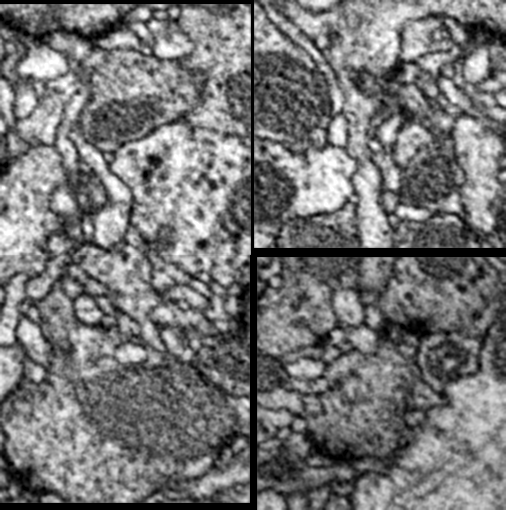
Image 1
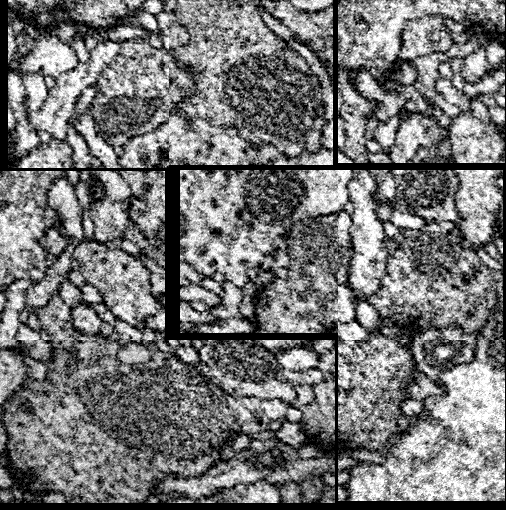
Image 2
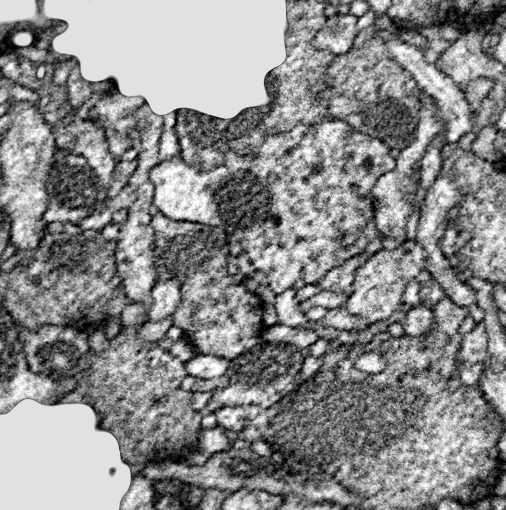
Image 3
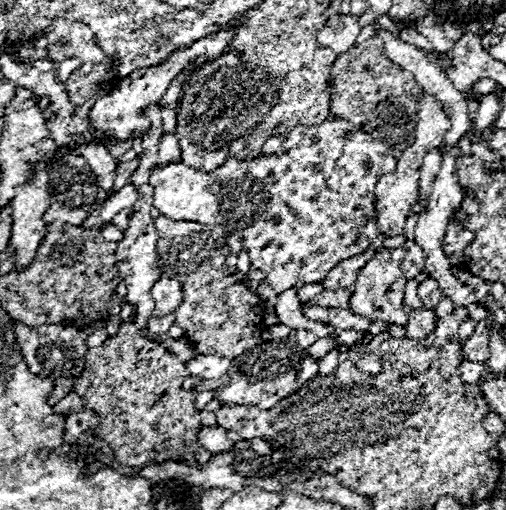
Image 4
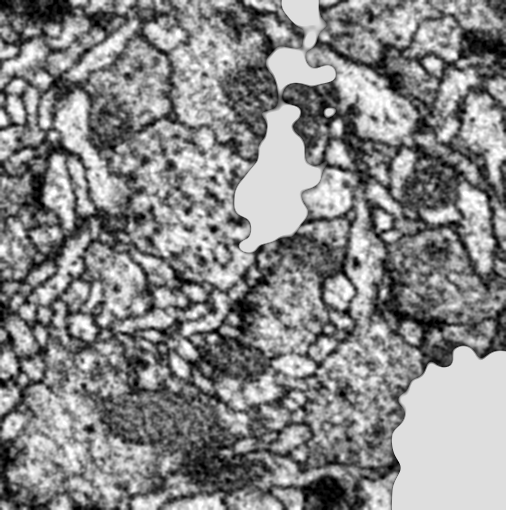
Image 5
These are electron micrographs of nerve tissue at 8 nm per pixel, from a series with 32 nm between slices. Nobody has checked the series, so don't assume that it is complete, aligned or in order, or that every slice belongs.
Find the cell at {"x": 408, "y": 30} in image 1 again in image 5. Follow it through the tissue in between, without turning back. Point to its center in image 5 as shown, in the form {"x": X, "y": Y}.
{"x": 445, "y": 38}

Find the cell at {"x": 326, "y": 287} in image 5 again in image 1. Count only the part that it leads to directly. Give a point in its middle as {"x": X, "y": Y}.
{"x": 347, "y": 304}

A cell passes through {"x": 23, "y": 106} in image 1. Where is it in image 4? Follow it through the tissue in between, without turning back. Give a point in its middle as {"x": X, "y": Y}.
{"x": 483, "y": 87}

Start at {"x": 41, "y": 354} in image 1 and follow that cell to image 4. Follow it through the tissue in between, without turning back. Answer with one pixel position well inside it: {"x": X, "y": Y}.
{"x": 475, "y": 349}

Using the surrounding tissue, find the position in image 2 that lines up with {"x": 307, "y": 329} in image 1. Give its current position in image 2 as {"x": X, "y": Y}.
{"x": 314, "y": 320}

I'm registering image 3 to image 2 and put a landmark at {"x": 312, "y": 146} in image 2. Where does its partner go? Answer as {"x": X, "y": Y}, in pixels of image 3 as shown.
{"x": 188, "y": 151}

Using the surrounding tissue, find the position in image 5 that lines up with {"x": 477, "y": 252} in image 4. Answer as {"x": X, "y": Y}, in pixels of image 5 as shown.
{"x": 28, "y": 252}

